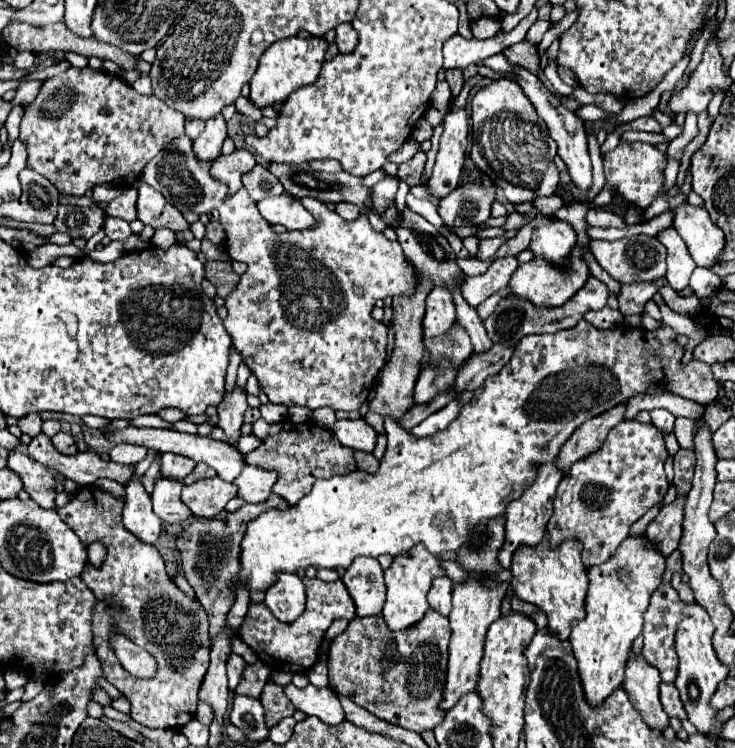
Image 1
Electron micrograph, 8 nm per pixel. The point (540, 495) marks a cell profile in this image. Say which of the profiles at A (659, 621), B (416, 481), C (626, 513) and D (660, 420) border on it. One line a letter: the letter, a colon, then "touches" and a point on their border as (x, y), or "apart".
A: apart
B: touches (529, 483)
C: touches (552, 503)
D: apart

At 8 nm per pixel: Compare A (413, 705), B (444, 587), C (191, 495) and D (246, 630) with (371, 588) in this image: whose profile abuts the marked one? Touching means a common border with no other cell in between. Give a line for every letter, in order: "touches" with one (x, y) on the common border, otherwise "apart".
A: touches (368, 615)
B: apart
C: apart
D: touches (349, 594)

